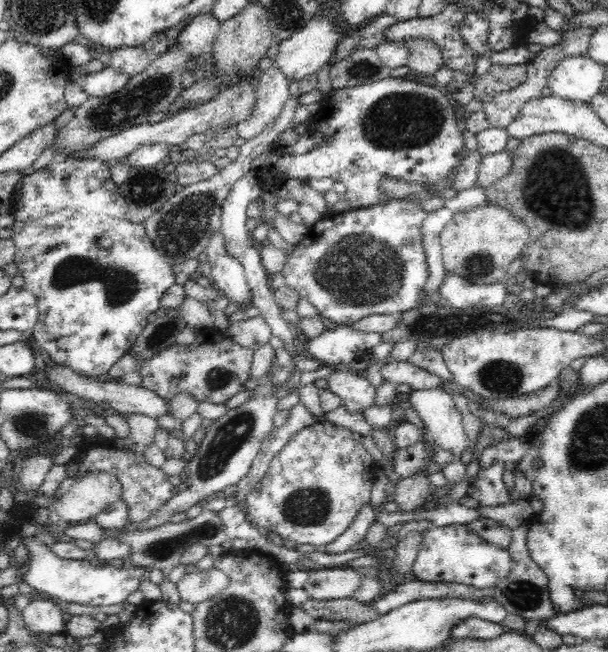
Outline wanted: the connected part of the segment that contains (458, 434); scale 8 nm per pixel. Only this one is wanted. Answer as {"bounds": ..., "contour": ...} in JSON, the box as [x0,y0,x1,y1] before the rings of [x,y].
{"bounds":[407,388,471,461],"contour":[[[432,388],[429,390],[414,390],[407,396],[409,402],[412,403],[413,410],[418,414],[418,417],[423,421],[424,429],[433,440],[436,440],[436,445],[441,450],[450,451],[454,455],[454,459],[460,461],[462,453],[471,448],[470,437],[466,433],[463,426],[463,417],[456,408],[456,400],[454,395],[440,389]]]}

